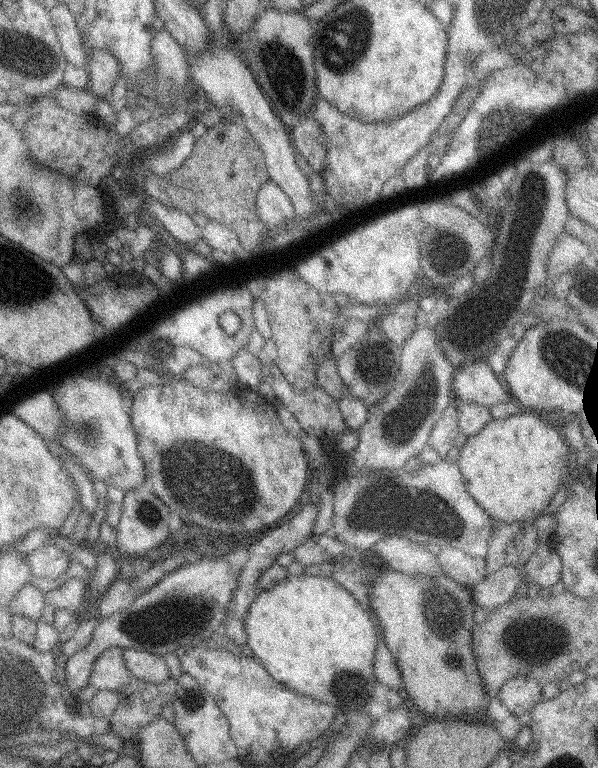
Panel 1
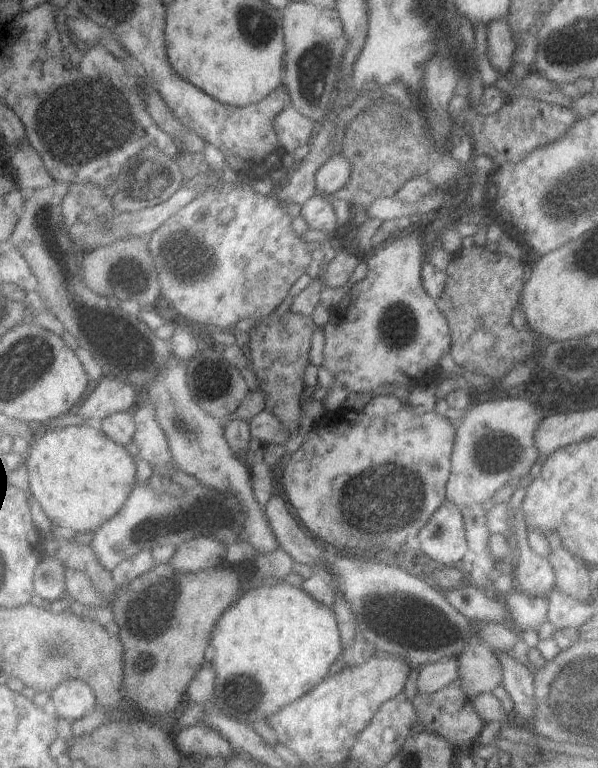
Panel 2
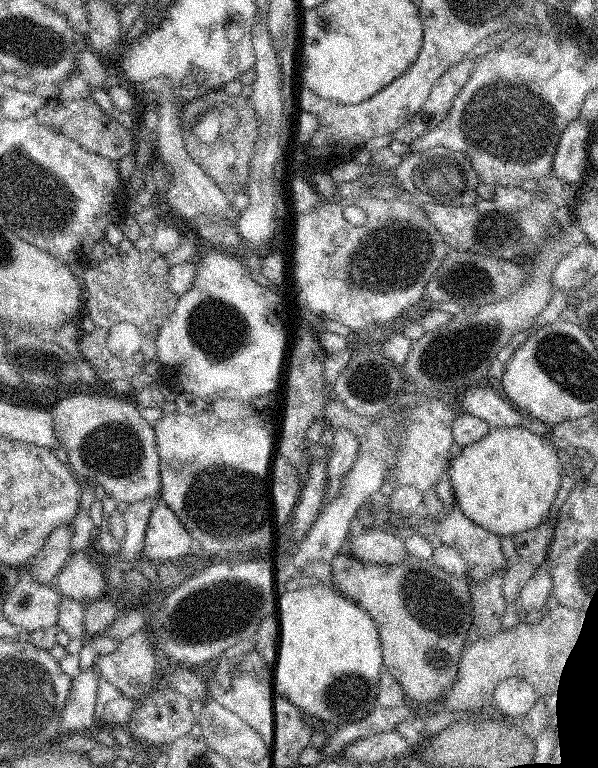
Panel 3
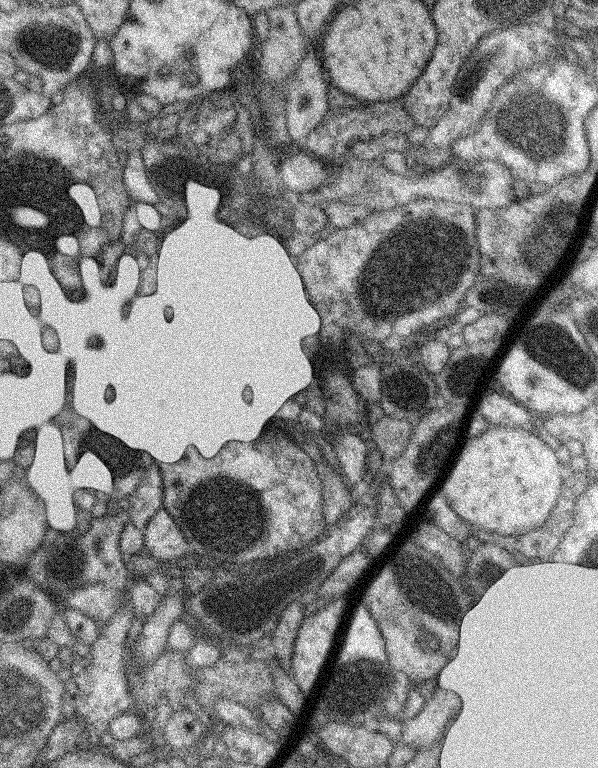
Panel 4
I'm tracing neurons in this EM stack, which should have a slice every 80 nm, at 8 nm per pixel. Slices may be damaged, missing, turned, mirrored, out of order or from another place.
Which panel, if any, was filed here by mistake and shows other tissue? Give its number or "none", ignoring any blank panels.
none

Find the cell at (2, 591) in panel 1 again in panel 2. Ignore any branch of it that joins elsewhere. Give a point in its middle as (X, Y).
(572, 576)

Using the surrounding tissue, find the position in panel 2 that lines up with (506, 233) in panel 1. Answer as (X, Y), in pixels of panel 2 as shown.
(80, 254)

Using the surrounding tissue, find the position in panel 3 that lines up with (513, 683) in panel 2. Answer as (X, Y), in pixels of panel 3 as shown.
(92, 683)

